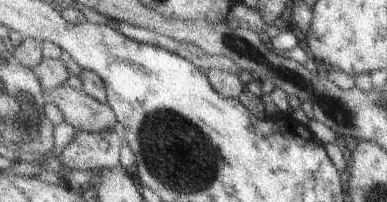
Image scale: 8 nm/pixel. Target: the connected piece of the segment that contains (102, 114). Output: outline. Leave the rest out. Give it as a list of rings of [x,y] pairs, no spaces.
[[[65,84],[45,91],[45,101],[61,110],[65,122],[77,131],[98,133],[119,129],[119,122],[111,105],[99,102],[83,90],[75,90]]]

